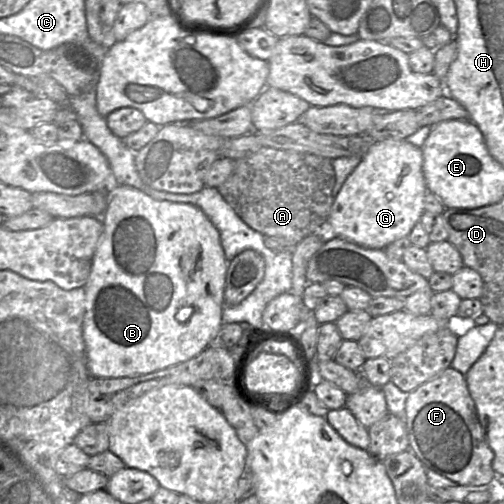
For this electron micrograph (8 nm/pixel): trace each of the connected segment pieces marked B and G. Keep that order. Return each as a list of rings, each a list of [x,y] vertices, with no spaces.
[[[112,182],[109,188],[109,202],[101,219],[103,230],[94,252],[88,280],[84,285],[83,340],[86,350],[86,366],[91,378],[137,377],[180,364],[199,355],[210,345],[220,329],[222,309],[225,305],[224,287],[229,262],[225,258],[217,228],[195,205],[155,200],[132,186],[115,184],[115,182]]]
[[[406,139],[373,142],[334,197],[325,233],[371,249],[385,249],[390,243],[408,237],[425,212],[424,196],[428,189],[422,171],[422,163],[422,148],[413,145]]]

